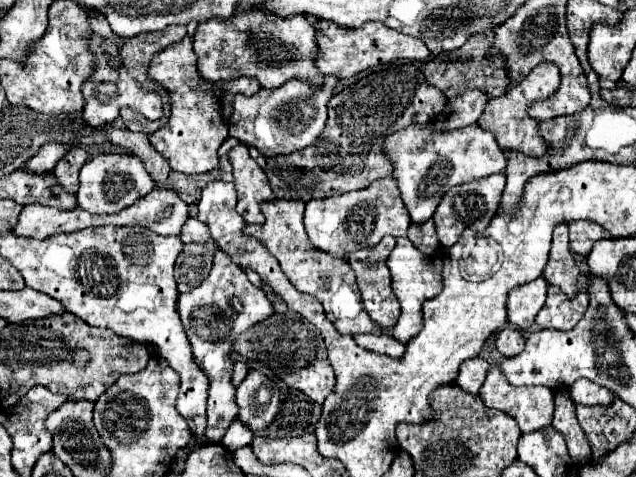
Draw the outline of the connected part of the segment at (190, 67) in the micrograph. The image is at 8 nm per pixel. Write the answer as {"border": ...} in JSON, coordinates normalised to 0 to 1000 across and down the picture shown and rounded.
{"border":[[[299,75],[286,80],[280,92],[267,92],[264,101],[252,105],[236,130],[233,164],[264,189],[270,222],[264,260],[233,285],[236,302],[264,335],[267,352],[277,361],[321,365],[336,356],[343,348],[343,310],[358,289],[368,201],[403,197],[409,189],[406,168],[381,159],[358,172],[327,172],[314,164]]]}

